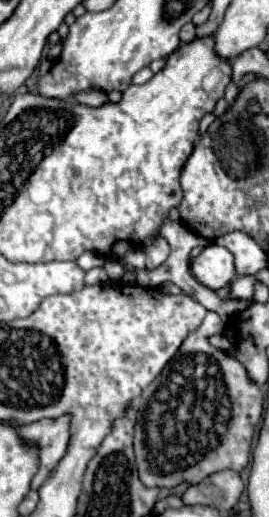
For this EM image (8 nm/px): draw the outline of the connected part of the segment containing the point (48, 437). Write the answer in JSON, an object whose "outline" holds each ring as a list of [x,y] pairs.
{"outline":[[[65,413],[57,419],[41,419],[19,427],[19,433],[39,445],[39,471],[31,481],[31,489],[39,489],[49,473],[57,467],[61,457],[67,453],[71,437],[71,415]]]}

